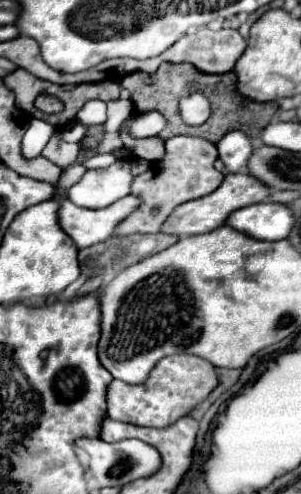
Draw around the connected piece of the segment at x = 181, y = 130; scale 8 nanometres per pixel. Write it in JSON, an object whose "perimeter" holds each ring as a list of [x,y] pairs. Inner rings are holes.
{"perimeter":[[[162,63],[156,73],[130,73],[122,77],[122,87],[130,91],[130,99],[134,103],[134,109],[138,111],[158,111],[166,119],[166,129],[158,135],[162,141],[174,137],[174,135],[198,135],[204,137],[212,143],[218,143],[228,131],[242,129],[248,137],[260,137],[260,131],[268,125],[272,115],[278,109],[278,103],[254,103],[242,95],[236,93],[236,77],[234,73],[224,73],[224,75],[208,75],[198,69],[194,69],[190,63]],[[148,81],[154,83],[148,83]],[[232,85],[234,85],[234,101],[232,101]],[[190,93],[202,93],[210,101],[212,115],[210,119],[200,125],[200,127],[190,127],[182,121],[180,111],[178,111],[178,99],[190,95]]]}

